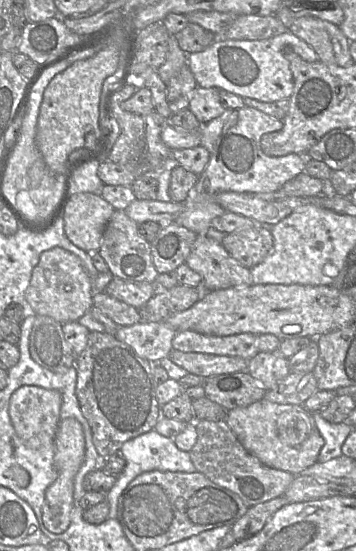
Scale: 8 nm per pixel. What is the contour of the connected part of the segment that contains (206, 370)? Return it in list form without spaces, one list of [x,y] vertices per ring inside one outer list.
[[[173,349],[168,357],[188,373],[203,377],[247,371],[247,360],[238,356],[182,352]]]

